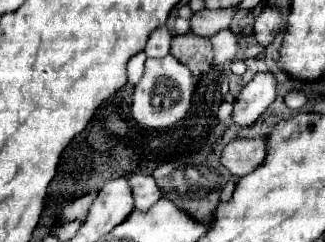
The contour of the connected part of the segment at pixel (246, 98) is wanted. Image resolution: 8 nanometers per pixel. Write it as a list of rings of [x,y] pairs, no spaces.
[[[270,71],[256,73],[252,81],[240,91],[240,97],[234,101],[232,117],[236,125],[252,125],[260,113],[274,101],[276,97],[276,79]]]

